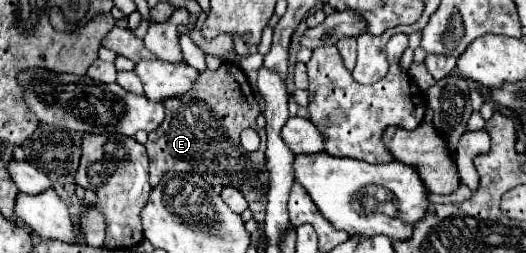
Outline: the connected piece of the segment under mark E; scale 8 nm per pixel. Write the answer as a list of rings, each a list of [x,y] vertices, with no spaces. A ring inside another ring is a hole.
[[[221,64],[215,72],[201,74],[199,80],[195,82],[193,90],[181,98],[171,98],[165,104],[165,122],[149,134],[149,140],[145,144],[149,160],[151,160],[151,186],[157,186],[159,180],[163,178],[165,172],[195,172],[203,176],[211,186],[221,184],[221,186],[237,186],[245,200],[249,202],[249,208],[253,212],[253,218],[259,222],[263,228],[263,218],[265,218],[265,194],[269,190],[269,176],[265,170],[265,130],[257,128],[255,120],[259,116],[259,104],[255,100],[255,94],[243,74],[243,70],[235,64]],[[245,128],[253,128],[261,136],[261,146],[257,152],[247,152],[239,144],[239,134]]]

